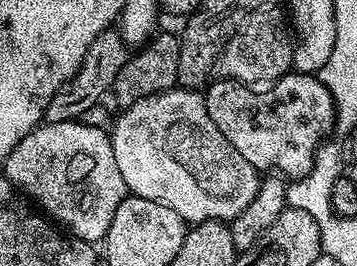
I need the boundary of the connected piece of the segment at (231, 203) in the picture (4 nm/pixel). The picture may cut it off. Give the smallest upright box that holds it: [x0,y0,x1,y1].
[109,88,260,224]

